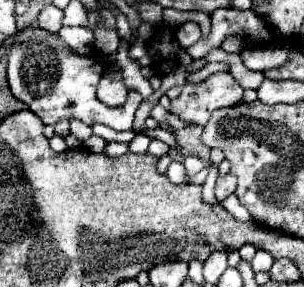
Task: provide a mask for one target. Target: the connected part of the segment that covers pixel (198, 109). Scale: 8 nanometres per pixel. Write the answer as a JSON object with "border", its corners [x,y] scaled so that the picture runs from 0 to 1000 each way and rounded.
{"border":[[[757,251],[697,258],[664,293],[612,293],[592,341],[566,348],[566,390],[645,439],[671,439],[717,376],[776,369],[796,348],[796,307]]]}

